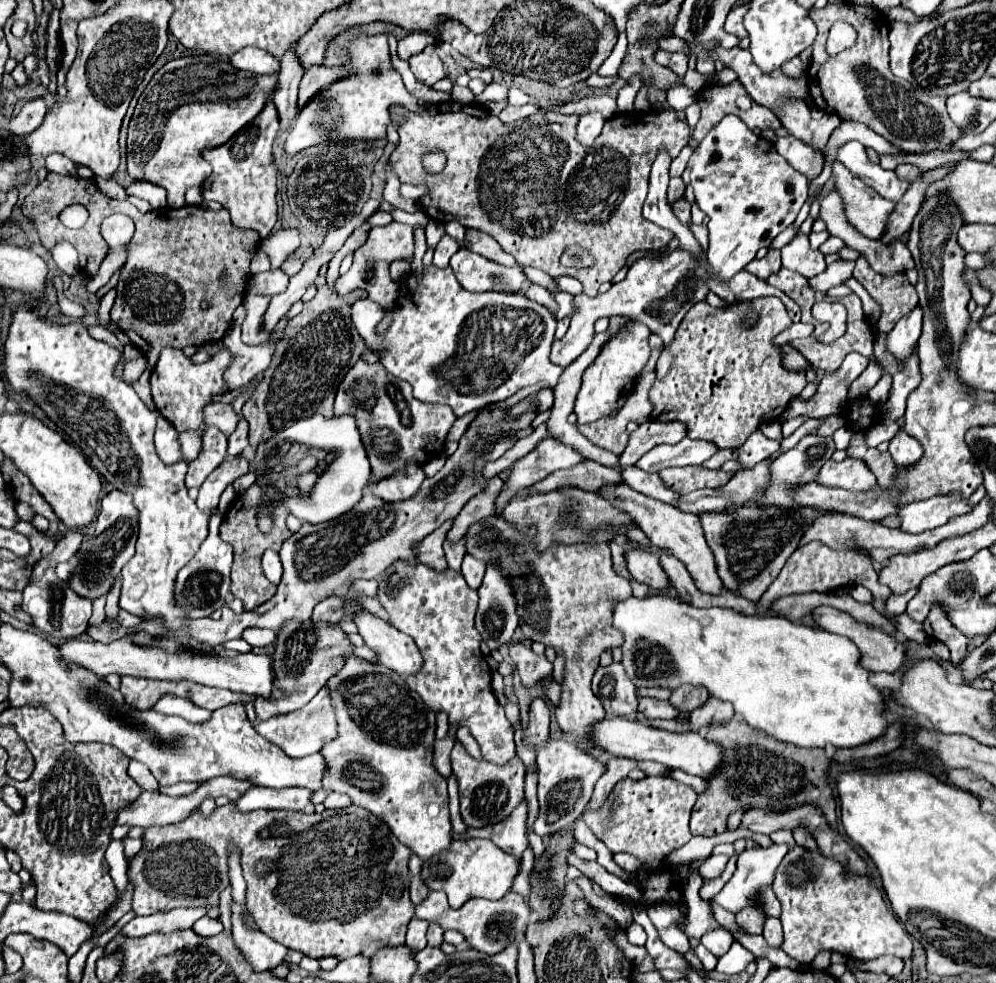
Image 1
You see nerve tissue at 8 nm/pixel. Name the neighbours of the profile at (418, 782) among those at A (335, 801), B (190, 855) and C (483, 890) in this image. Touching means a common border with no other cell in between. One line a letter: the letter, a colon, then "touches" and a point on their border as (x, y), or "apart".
A: touches (342, 793)
B: touches (387, 825)
C: touches (440, 852)

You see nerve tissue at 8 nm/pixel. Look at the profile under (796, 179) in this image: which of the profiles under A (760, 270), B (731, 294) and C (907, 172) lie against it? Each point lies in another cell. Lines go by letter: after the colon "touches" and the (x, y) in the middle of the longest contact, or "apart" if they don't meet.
A: touches (749, 262)
B: touches (735, 275)
C: apart

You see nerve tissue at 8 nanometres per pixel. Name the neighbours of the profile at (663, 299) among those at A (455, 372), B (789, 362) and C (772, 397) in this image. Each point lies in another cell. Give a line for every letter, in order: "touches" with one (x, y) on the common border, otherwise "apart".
A: touches (551, 359)
B: apart
C: touches (681, 321)

